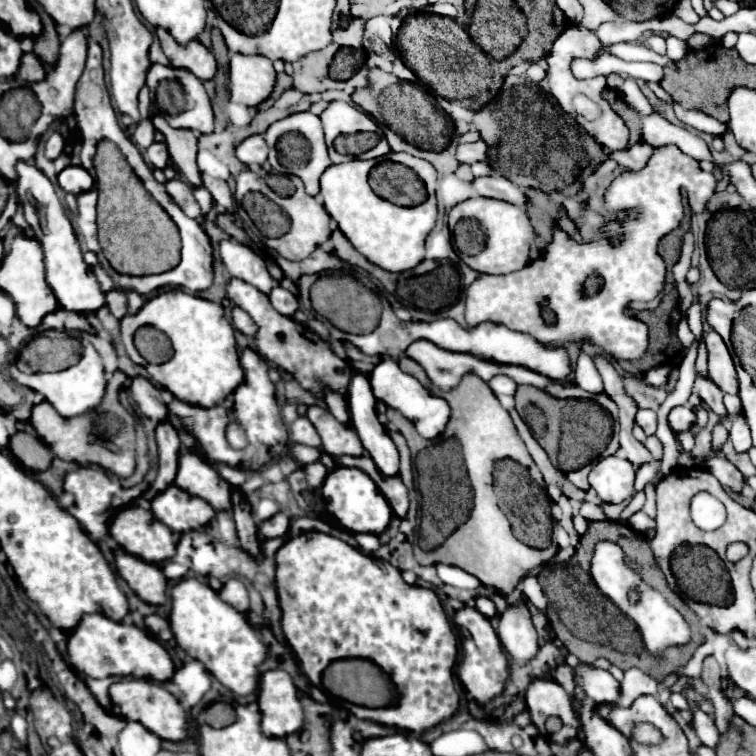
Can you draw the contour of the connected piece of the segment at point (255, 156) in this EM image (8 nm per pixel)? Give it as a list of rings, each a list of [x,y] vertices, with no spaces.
[[[250,135],[248,139],[244,139],[236,147],[236,157],[246,165],[248,163],[264,165],[264,161],[268,159],[268,145],[264,141],[264,135]]]

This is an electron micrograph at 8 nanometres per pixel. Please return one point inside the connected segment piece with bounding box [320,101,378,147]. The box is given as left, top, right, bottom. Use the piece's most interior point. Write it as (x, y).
(338, 118)

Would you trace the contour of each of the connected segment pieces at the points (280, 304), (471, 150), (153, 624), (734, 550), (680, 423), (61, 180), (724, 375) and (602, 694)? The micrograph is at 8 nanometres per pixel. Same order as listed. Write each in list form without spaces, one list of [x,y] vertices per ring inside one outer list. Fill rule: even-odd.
[[[276,285],[276,287],[270,291],[268,297],[270,297],[272,307],[274,307],[278,313],[286,315],[286,317],[292,317],[292,315],[296,313],[296,309],[298,309],[298,299],[296,299],[296,295],[292,295],[290,291],[286,291],[286,289],[280,287],[280,285]]]
[[[480,139],[476,143],[464,143],[458,147],[456,151],[456,157],[458,157],[458,163],[474,163],[474,161],[484,161],[486,159],[486,143]]]
[[[156,613],[146,617],[146,627],[148,627],[150,633],[152,633],[156,639],[160,639],[160,641],[168,641],[168,639],[172,639],[172,629],[170,629],[168,619],[164,619],[164,617],[156,615]]]
[[[732,543],[728,549],[726,549],[726,559],[730,563],[738,563],[742,557],[748,555],[748,547],[744,543]]]
[[[674,407],[670,411],[670,415],[668,415],[668,425],[670,425],[670,429],[674,433],[678,433],[678,431],[690,429],[692,423],[694,423],[694,419],[696,417],[694,417],[694,411],[690,407]]]
[[[66,167],[60,175],[58,175],[58,185],[72,195],[82,195],[86,191],[90,191],[94,187],[94,179],[90,177],[90,173],[84,167]]]
[[[712,329],[706,331],[704,341],[708,349],[708,377],[724,393],[736,393],[736,369],[726,343]]]
[[[580,663],[574,667],[574,681],[590,697],[594,703],[616,703],[620,693],[620,683],[606,669],[592,667],[588,663]]]

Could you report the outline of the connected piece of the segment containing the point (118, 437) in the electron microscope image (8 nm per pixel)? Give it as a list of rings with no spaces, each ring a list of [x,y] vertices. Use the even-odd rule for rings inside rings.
[[[108,383],[104,401],[100,405],[98,415],[82,415],[76,419],[64,419],[48,401],[38,403],[32,409],[30,423],[36,429],[38,437],[52,449],[52,453],[62,459],[62,461],[72,461],[78,465],[100,465],[102,469],[108,469],[116,473],[118,477],[130,477],[136,469],[136,459],[134,459],[134,419],[128,415],[128,411],[120,405],[118,401],[118,391],[122,385]],[[104,415],[112,415],[112,421],[122,425],[118,427],[112,435],[100,435],[96,431],[96,423],[104,419]]]

